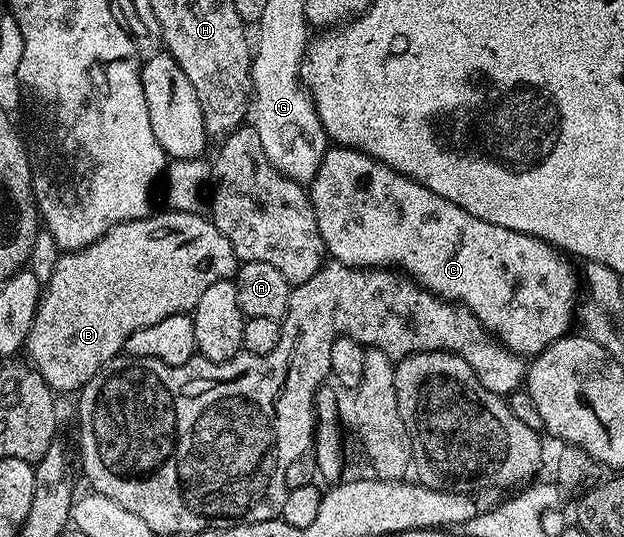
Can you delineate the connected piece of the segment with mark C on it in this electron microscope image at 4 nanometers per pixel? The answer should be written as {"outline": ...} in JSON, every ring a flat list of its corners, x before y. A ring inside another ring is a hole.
{"outline":[[340,144,330,145,323,156,323,164,319,164,319,172,315,172,315,180,308,187,309,198,313,201,315,220,319,224,319,232,323,236,328,257,335,262,342,262,348,266,362,268,392,268,413,279,424,290,430,290,438,298,446,302,455,302,459,306,466,306,473,315,487,328,490,334,498,338,513,354,522,356,536,356,542,354,555,340,566,337,575,322,575,311,579,306,579,274,573,271,574,263,556,246,523,232,515,232,511,228,499,228,499,224,487,224,487,220,479,220,479,216,471,216,459,204,451,204,443,196,431,192,431,188,423,188,421,182,411,180,406,174,400,174,384,166,379,160,367,156,363,150,352,150,350,146]]}

